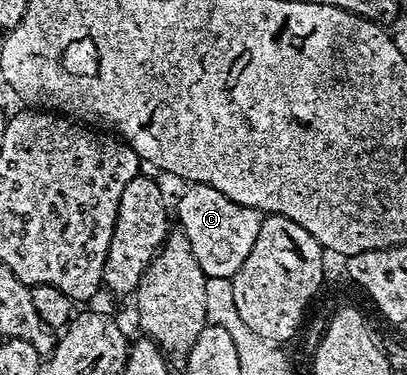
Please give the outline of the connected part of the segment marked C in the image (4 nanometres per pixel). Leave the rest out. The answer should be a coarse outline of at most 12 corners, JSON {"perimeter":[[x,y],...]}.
{"perimeter":[[191,183],[181,231],[207,277],[248,258],[255,209]]}

